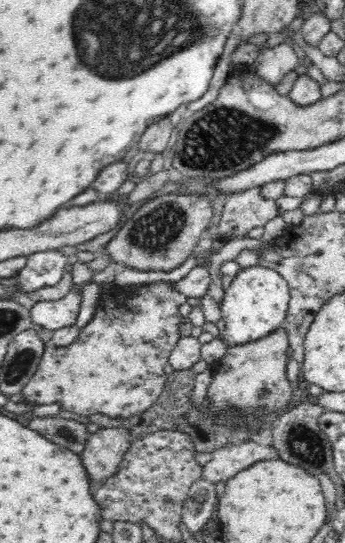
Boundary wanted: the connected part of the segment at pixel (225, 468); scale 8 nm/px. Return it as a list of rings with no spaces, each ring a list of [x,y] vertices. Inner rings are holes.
[[[256,441],[232,443],[228,447],[213,451],[210,463],[203,466],[203,478],[210,480],[215,485],[225,483],[236,472],[249,468],[252,464],[269,460],[279,459],[280,452],[274,445],[262,445]]]

